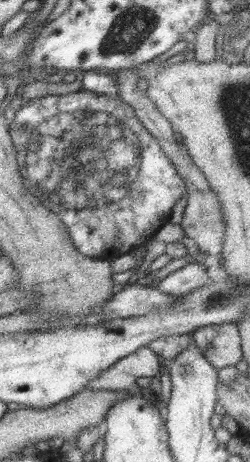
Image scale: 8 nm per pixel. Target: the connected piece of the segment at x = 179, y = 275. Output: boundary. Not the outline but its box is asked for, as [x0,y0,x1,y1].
[154,263,213,299]

